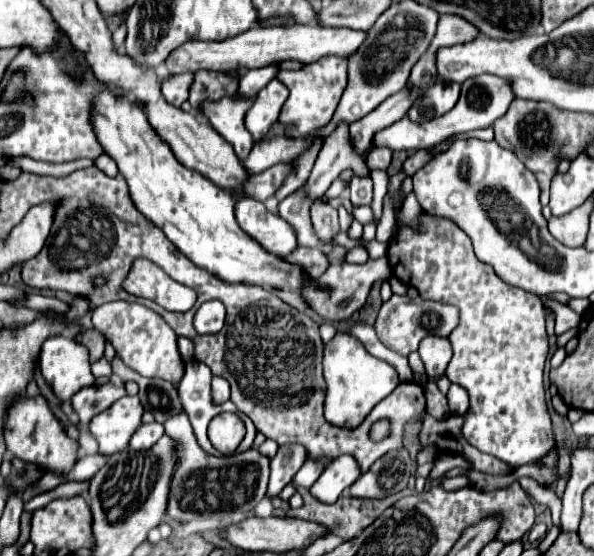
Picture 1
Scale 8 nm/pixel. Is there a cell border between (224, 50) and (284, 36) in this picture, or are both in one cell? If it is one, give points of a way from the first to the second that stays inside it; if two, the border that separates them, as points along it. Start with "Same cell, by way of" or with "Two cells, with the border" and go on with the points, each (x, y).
Same cell, by way of (257, 36)

